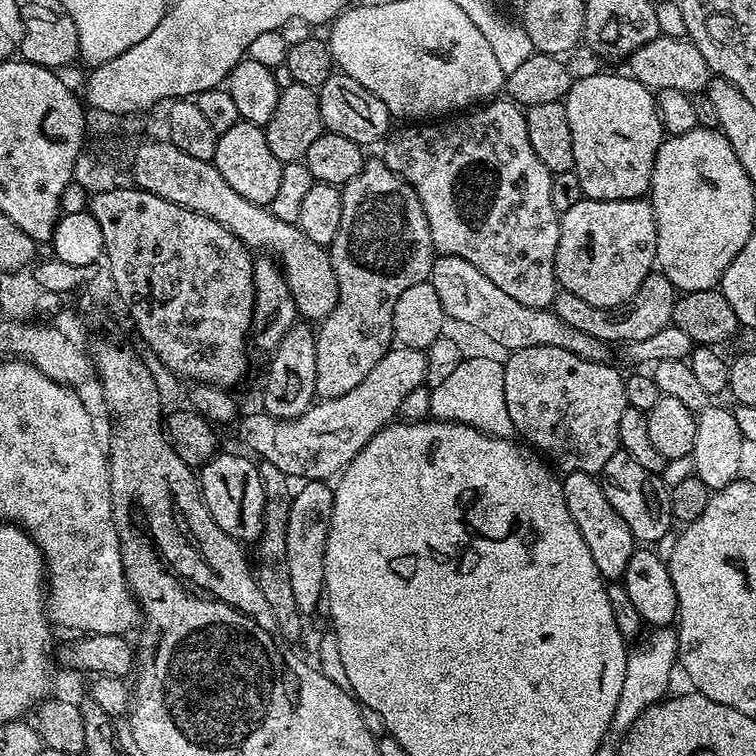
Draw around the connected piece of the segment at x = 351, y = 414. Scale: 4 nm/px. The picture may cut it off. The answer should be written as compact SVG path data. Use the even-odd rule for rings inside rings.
M401 346L389 348L387 354L354 386L354 390L338 398L321 399L313 403L296 419L272 417L257 410L238 420L240 440L260 460L270 462L289 478L300 482L309 480L331 481L339 477L348 463L360 453L362 446L374 438L386 425L397 419L403 399L427 378L427 358L423 351ZM252 451L252 452L251 452ZM332 476L332 477L331 477Z

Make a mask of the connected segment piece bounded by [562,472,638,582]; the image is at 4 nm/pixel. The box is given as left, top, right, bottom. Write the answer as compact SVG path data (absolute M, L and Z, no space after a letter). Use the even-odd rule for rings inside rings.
M569 472L563 477L562 483L566 510L570 510L586 546L590 546L594 566L598 566L605 581L619 581L638 544L638 541L630 534L630 526L626 526L626 522L622 522L622 518L618 514L618 510L614 510L614 506L610 506L599 479L593 473Z

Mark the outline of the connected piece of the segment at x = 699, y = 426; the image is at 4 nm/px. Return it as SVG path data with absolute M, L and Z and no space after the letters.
M673 358L670 361L658 361L651 369L650 375L654 382L658 382L658 390L666 396L673 396L689 405L712 403L696 412L696 441L691 457L696 464L695 475L710 490L730 486L735 480L741 479L740 467L744 464L744 447L746 441L742 430L738 430L735 411L731 407L719 408L716 402L709 402L710 397L706 390L698 383L691 363L687 359Z

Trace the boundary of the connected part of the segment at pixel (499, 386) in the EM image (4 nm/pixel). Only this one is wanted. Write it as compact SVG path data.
M492 356L464 358L460 365L429 394L431 419L445 420L454 424L465 424L487 436L511 437L516 432L514 422L506 410L506 386L504 365Z

